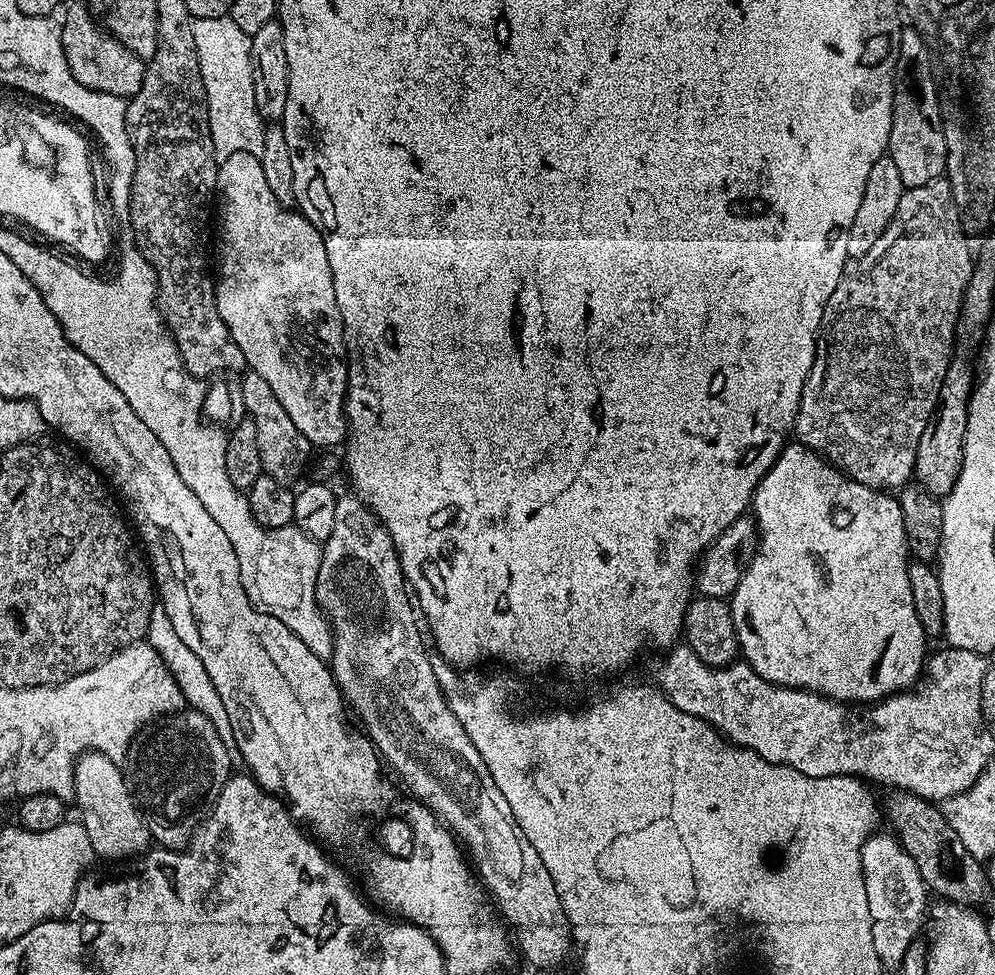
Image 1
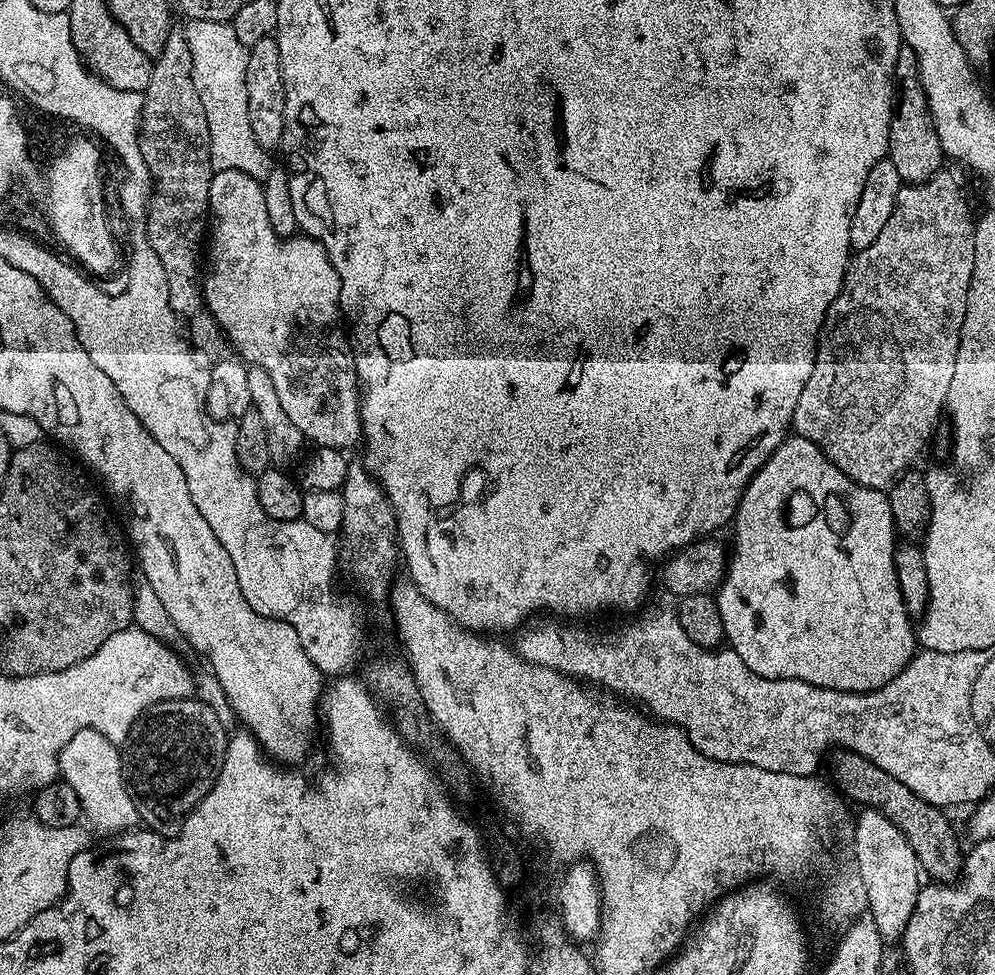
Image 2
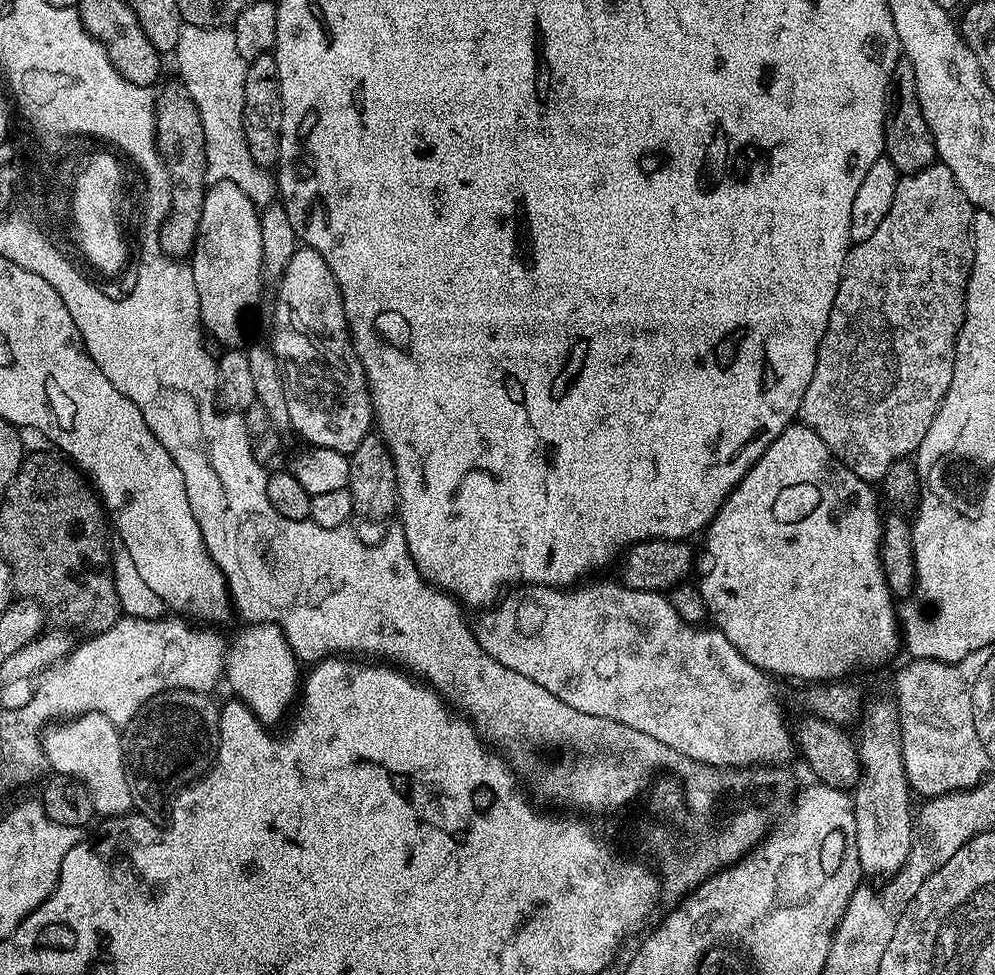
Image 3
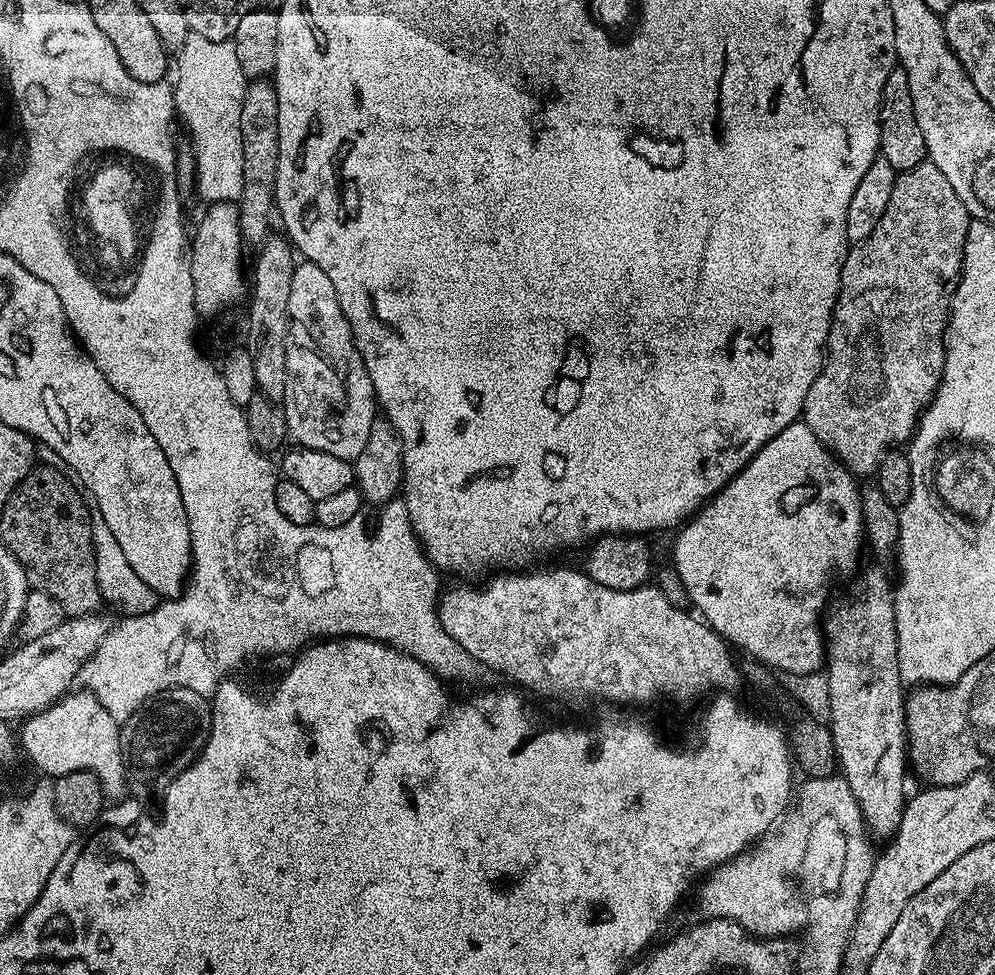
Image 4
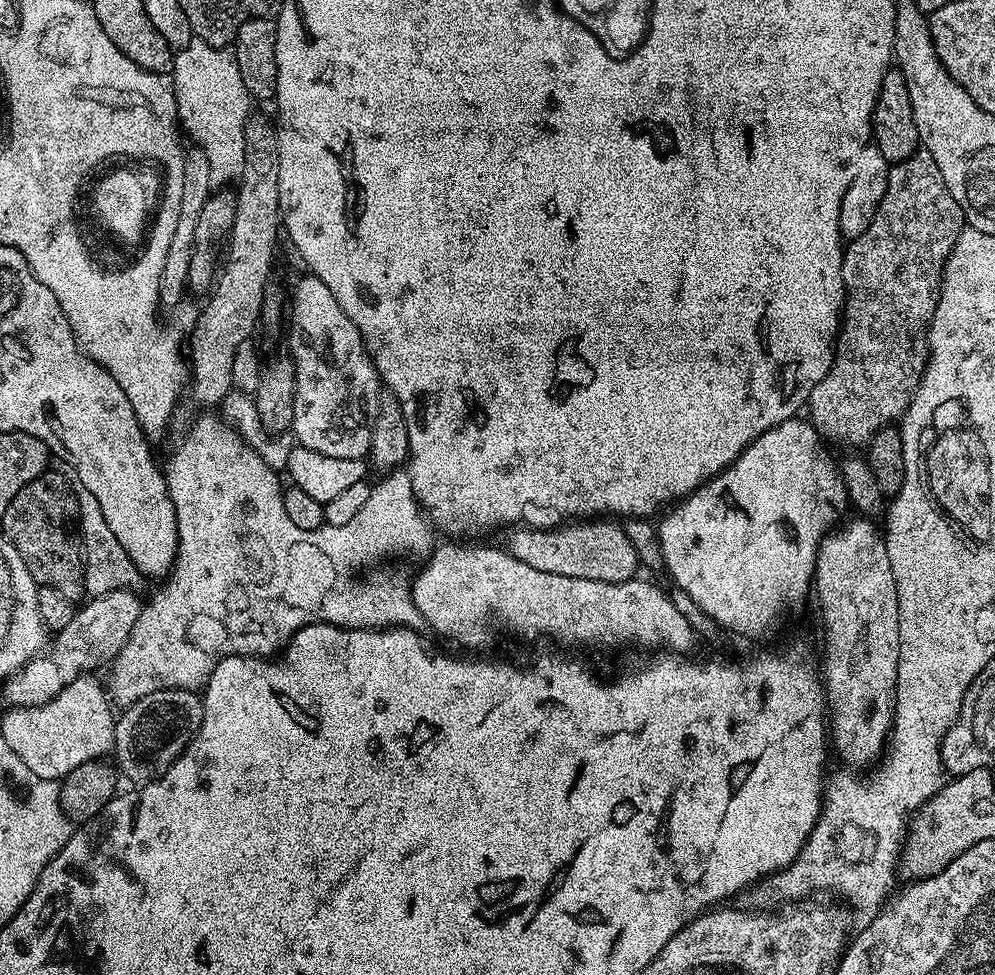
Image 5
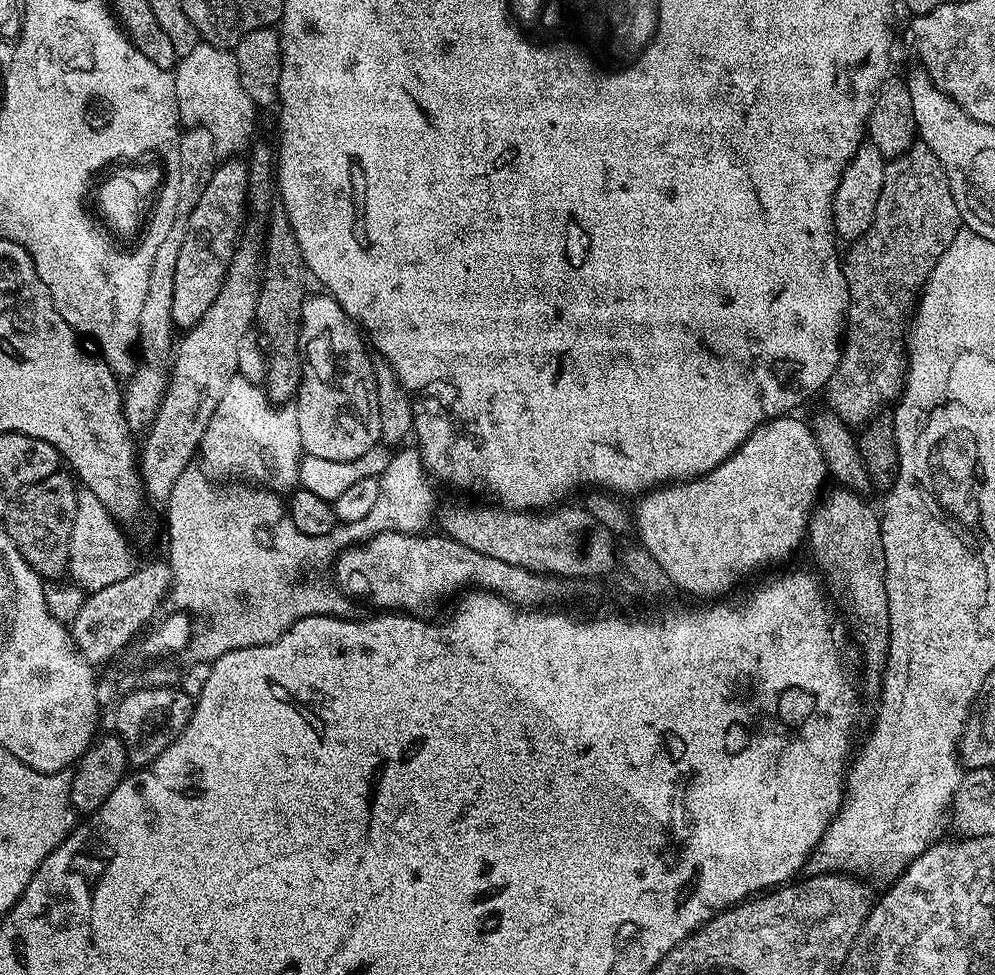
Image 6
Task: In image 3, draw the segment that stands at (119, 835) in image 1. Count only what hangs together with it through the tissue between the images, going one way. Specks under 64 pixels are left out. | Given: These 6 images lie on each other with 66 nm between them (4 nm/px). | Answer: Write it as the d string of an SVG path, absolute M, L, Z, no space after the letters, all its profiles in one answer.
M83 712L81 716L56 722L43 733L42 743L53 773L70 776L86 786L93 809L101 817L123 816L133 811L130 786L124 769L122 732L97 712Z

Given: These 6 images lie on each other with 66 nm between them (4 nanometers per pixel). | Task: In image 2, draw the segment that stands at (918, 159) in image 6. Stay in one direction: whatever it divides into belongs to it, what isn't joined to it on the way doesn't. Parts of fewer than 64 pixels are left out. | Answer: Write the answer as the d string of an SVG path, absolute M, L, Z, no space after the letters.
M948 170L935 172L928 180L920 184L904 184L898 190L898 198L894 202L894 214L890 214L886 226L882 226L882 234L869 248L859 249L854 259L849 263L848 271L844 274L844 284L840 287L838 298L828 308L824 315L824 324L821 326L816 341L816 361L814 370L810 370L810 382L802 386L802 398L798 398L798 406L794 406L792 428L795 435L814 442L838 466L842 474L846 474L855 484L867 488L887 490L892 483L904 472L913 467L912 459L923 450L940 420L940 411L945 411L950 382L954 379L954 362L958 358L958 346L962 326L966 318L968 305L968 291L974 274L974 215L968 210L968 200L964 197L964 188L948 173Z

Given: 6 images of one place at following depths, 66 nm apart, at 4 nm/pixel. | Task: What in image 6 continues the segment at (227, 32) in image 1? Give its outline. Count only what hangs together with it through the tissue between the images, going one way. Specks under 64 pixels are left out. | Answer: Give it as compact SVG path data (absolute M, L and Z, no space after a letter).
M198 43L194 50L190 50L190 54L179 57L174 75L181 121L185 125L208 130L221 157L232 158L240 154L240 151L243 153L253 139L252 127L256 124L258 109L250 94L242 90L235 51L213 44Z

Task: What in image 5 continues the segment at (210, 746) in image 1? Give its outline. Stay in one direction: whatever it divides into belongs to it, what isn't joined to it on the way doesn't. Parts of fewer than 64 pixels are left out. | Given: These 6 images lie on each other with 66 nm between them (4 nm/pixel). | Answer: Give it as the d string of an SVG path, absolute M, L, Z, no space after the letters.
M160 688L146 698L127 705L124 712L115 717L114 723L114 760L121 773L132 768L132 752L140 752L144 760L157 760L161 769L169 768L184 752L200 728L204 701L195 691L186 688Z

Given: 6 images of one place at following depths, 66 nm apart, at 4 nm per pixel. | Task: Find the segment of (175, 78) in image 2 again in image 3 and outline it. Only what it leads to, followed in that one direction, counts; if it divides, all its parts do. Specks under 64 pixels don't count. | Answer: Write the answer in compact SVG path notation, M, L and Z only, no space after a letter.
M173 82L164 89L159 89L156 97L156 147L160 149L160 157L168 165L172 187L172 213L160 225L160 244L169 256L184 258L196 244L208 175L202 118L194 102L188 97L187 90L179 83Z

